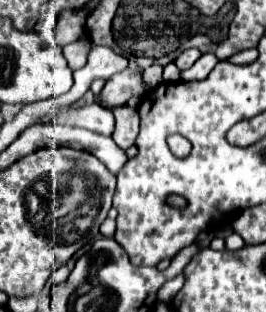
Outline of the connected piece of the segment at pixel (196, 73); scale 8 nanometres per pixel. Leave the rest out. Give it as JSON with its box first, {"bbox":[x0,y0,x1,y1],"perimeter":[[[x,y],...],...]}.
{"bbox":[181,54,219,80],"perimeter":[[[203,54],[191,68],[181,72],[181,80],[203,80],[215,68],[217,62],[219,60],[217,60],[215,54]]]}

